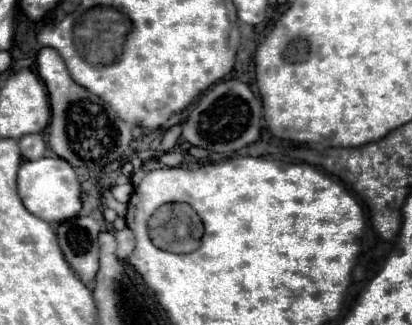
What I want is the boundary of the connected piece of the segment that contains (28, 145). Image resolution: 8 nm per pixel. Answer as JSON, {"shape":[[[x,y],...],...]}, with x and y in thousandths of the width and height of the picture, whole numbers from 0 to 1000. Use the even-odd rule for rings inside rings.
{"shape":[[[58,415],[44,434],[44,446],[49,446],[49,465],[53,465],[58,489],[97,489],[97,483],[107,483],[112,440],[107,440],[102,415]]]}

